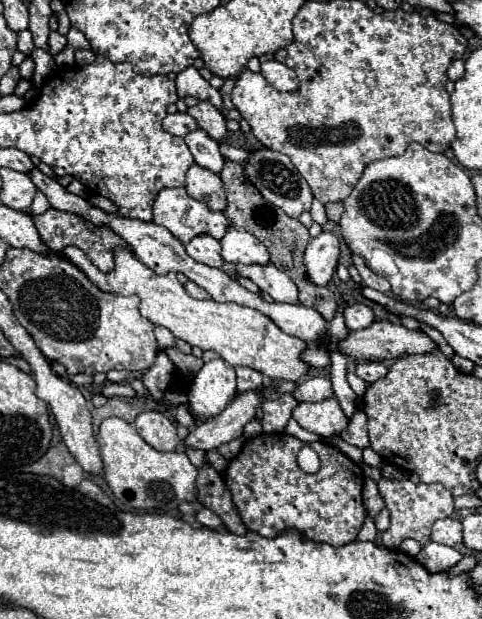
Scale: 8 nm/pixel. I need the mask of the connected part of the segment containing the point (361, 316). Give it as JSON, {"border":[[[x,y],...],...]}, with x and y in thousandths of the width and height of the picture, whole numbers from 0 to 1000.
{"border":[[[737,489],[737,493],[724,493],[716,499],[716,522],[728,535],[741,535],[741,532],[757,532],[766,528],[770,522],[778,519],[778,509],[774,509],[774,499],[753,493],[753,489]]]}

